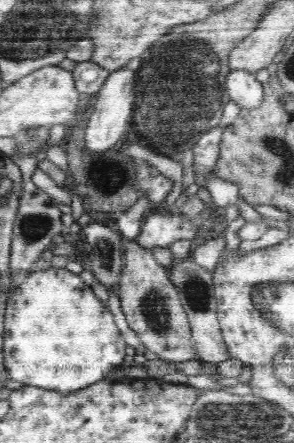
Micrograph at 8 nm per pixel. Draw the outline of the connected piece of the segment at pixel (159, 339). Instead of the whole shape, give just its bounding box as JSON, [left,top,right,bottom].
[120,240,196,362]

